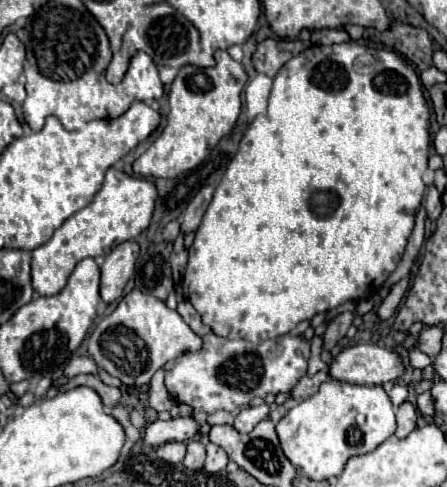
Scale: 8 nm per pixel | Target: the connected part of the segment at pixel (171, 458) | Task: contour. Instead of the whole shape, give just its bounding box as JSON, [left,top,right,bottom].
[155,442,187,464]

